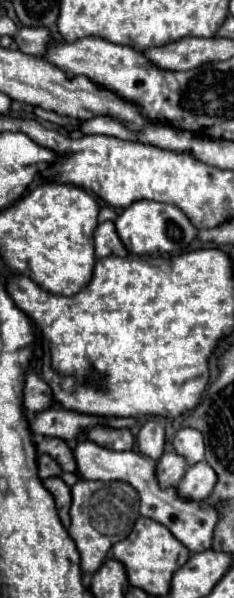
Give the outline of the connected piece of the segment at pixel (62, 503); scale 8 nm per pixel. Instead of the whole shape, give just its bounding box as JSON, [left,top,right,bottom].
[43,477,71,527]

